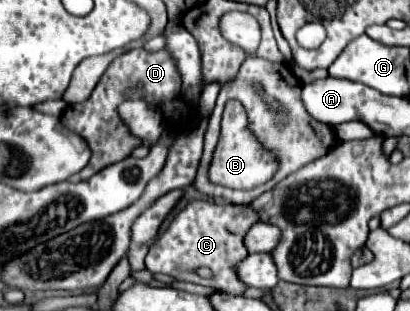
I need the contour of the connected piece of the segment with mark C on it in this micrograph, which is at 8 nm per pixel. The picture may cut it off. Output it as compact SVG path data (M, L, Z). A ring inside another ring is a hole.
M193 199L175 215L167 231L149 247L145 267L151 273L165 273L175 281L213 287L215 291L229 295L243 295L247 287L237 275L237 265L249 255L243 239L257 221L259 215L251 205L217 205L205 199ZM197 267L209 267L213 275L209 279L199 277L193 273Z

